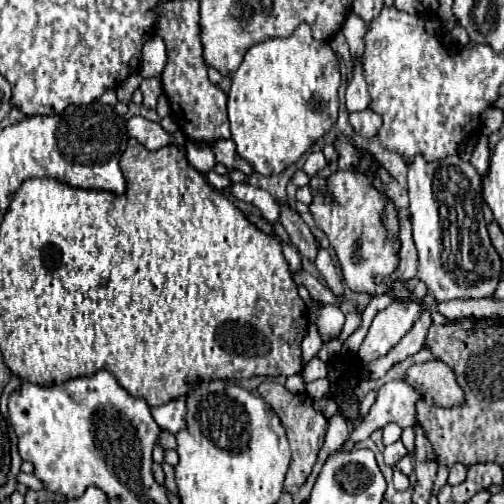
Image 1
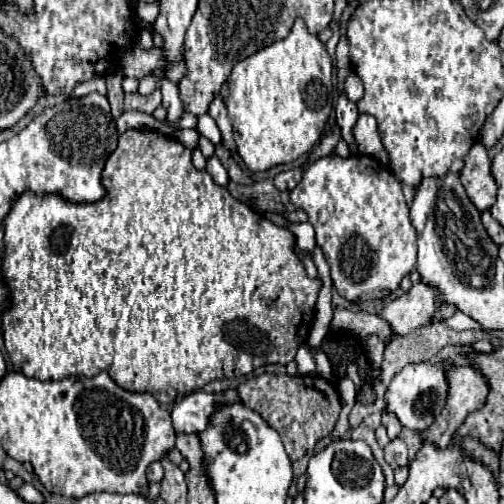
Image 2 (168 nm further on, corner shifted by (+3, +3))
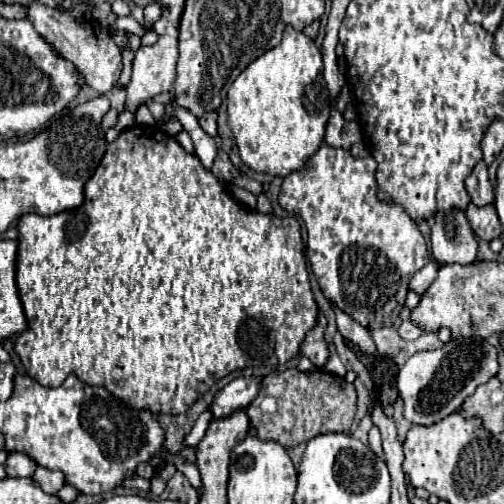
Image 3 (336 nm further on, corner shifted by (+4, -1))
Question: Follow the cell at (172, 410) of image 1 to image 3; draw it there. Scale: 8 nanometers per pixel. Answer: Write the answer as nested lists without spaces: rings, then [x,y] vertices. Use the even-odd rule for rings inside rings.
[[[238,377],[234,381],[230,381],[222,391],[218,391],[214,403],[210,405],[210,411],[216,417],[228,417],[232,415],[236,409],[246,407],[260,391],[262,387],[262,377]]]

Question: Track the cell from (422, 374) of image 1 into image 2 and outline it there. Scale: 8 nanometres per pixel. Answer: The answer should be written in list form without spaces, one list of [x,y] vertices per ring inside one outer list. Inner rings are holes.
[[[449,367],[445,371],[445,379],[449,383],[449,393],[447,393],[447,401],[445,401],[443,411],[433,419],[433,423],[427,429],[417,431],[421,443],[431,443],[437,449],[445,449],[445,447],[451,445],[451,435],[465,421],[467,413],[479,409],[485,403],[485,397],[487,397],[487,383],[473,367]]]

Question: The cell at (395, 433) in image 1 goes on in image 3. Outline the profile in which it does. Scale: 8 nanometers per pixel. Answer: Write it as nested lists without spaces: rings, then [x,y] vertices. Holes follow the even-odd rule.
[[[372,427],[370,435],[368,435],[368,443],[370,443],[370,449],[378,455],[378,457],[384,457],[384,451],[382,451],[382,441],[380,441],[380,431],[376,427]]]

